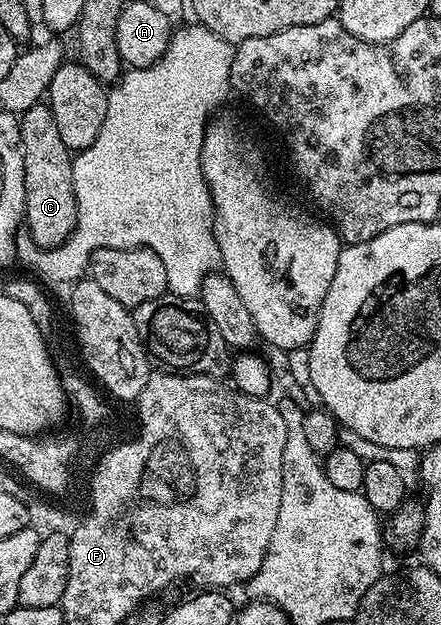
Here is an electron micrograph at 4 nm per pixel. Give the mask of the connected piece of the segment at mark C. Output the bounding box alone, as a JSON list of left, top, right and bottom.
[21,104,77,249]

